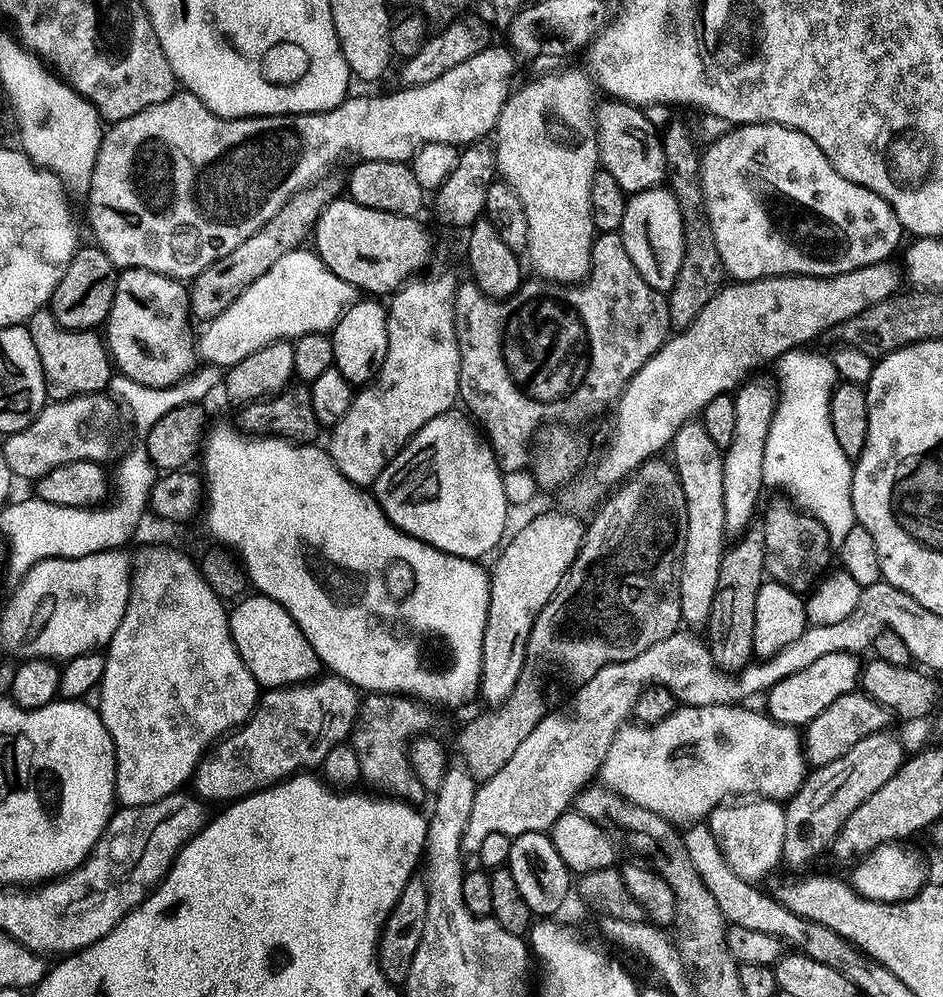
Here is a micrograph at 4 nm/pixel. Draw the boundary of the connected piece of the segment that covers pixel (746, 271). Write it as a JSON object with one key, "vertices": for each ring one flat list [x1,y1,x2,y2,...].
{"vertices":[[742,124,729,127,727,131,725,136,718,137,708,149,703,149,700,165,710,226,714,230,714,240,718,242,718,252,722,254,724,271,733,281,761,280,767,276,837,276,843,272,858,270,862,266,877,264,893,255,891,252,899,246,900,234,902,235,902,227,895,210,877,192,850,182,842,174,838,174,838,170,830,162,830,158,822,154,814,138,806,138,806,134,781,124]]}

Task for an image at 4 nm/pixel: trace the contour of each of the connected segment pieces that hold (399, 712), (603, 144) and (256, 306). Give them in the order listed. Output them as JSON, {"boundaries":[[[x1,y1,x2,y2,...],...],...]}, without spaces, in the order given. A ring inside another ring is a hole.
{"boundaries":[[[369,693,360,703,357,725,352,729,348,743,358,757,361,781,404,803,420,806,427,791,414,773,409,758,409,743,418,735,429,733,436,722,426,704,399,693]],[[608,98,599,105,596,113,600,137,600,164,603,171,618,178,618,186,626,193,641,192,647,188,659,188,668,175,666,154,661,133,648,121,647,111,635,104]],[[301,246,295,248,290,254,282,254,258,282,251,286,246,286,242,294,218,318,207,321,204,333,198,339,198,356,205,365,215,366,221,370,234,367,238,362,242,362,247,355,254,354,255,351,262,350,267,344,276,341,295,342,299,336,305,336,311,332,331,333,336,323,340,321,340,316,349,304,357,299,357,289,353,288,350,282,342,282,338,274,331,272,322,262,322,258,317,256,315,251]]]}

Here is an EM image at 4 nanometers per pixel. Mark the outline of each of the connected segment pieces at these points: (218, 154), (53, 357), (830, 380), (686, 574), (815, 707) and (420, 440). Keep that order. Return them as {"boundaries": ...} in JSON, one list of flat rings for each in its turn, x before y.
{"boundaries":[[[487,46,481,52,474,54,468,61,462,62,453,69,447,70,440,78,435,78,426,85,416,85,414,87,401,87,400,92,392,92,389,96,355,96,349,95,345,100,333,108,331,112,303,112,297,116,219,116,199,100,193,92,187,90,177,91,176,95,171,96,166,102,158,102,138,114,134,114,125,120,117,120,111,125,112,128,103,133,98,158,94,162,94,174,92,184,88,187,86,199,88,199,88,224,92,227,92,236,95,243,110,258,110,262,115,264,117,269,141,268,158,273,159,276,171,276,173,280,181,282,191,281,206,266,218,262,218,258,226,258,230,250,242,246,250,234,254,234,286,202,295,194,302,191,308,185,316,183,317,180,327,177,335,160,340,160,349,152,356,156,357,161,361,160,398,160,401,162,411,161,416,155,416,151,424,144,455,144,457,146,467,146,483,141,493,135,498,118,502,114,502,106,509,98,510,87,508,79,516,72,517,57,513,55,507,47,494,48]],[[42,307,26,321,34,350,38,350,38,362,42,362,44,385,48,400,69,400,91,392,104,392,111,385,114,364,109,357,108,345,96,330,79,332,62,326,47,307]],[[796,350,791,353,792,360,783,361,784,369,780,372,780,388,778,384,778,399,776,412,772,415,768,437,764,446,764,465,762,474,764,483,770,489,785,488,788,491,787,499,799,511,810,515,828,532,828,540,834,546,839,546,842,538,856,522,854,506,852,505,852,469,853,461,843,453,842,447,834,438,830,422,830,402,832,391,838,385,836,367,831,355,823,356,812,350]],[[689,422,678,429,670,445,671,452,670,460,686,498,684,565,680,571,680,619,685,625,689,624,689,629,700,630,707,625,710,606,714,606,714,590,718,590,718,574,726,551,722,506,724,457,721,449,710,442,703,424,699,422]],[[850,652,825,654,806,669,782,678,766,692,767,715,779,724,808,725,811,720,818,718,818,714,822,714,822,710,826,710,826,706,830,706,830,702,834,702,834,698,857,691,862,664,856,660,859,659]],[[443,412,420,427,408,444,384,468,372,485,372,494,384,516,397,529,440,552,464,559,481,559,501,545,510,505,503,486,503,473,473,421,463,413]]]}

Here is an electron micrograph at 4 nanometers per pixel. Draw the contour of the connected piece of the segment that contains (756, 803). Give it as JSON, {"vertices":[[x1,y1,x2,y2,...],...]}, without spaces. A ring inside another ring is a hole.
{"vertices":[[752,798,747,802,740,802,737,808,728,808,732,806,721,806,715,808,711,816,707,817,706,823,708,829,714,834,714,838,720,844,722,854,726,858,726,862,730,866,730,870,734,870,734,874,738,878,749,882,757,882,768,875,778,864,781,863,783,856,782,843,785,837,785,807,773,800,763,798]]}

